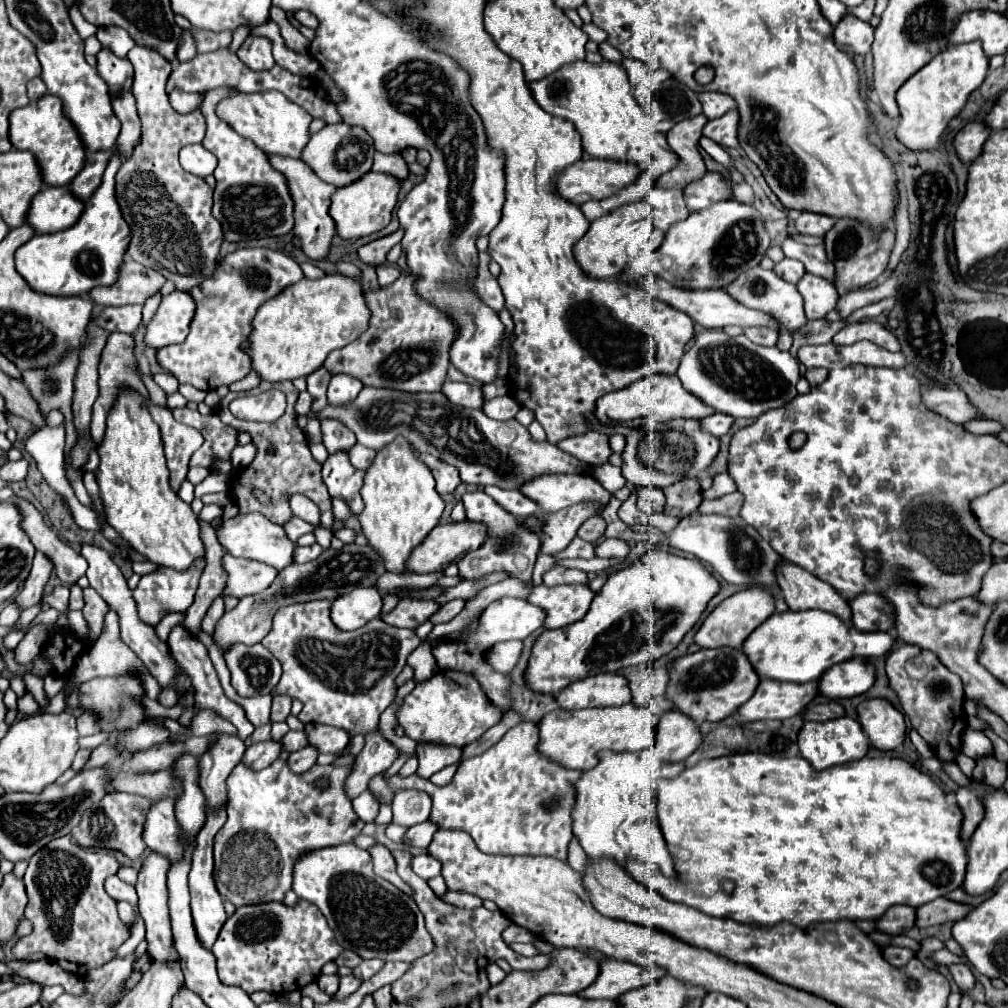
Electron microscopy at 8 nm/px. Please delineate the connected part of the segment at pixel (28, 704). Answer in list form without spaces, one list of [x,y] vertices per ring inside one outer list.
[[[26,692],[24,696],[18,698],[17,708],[19,708],[19,712],[23,712],[23,714],[33,714],[33,712],[39,710],[39,704],[35,702],[35,698],[33,698],[31,693]]]

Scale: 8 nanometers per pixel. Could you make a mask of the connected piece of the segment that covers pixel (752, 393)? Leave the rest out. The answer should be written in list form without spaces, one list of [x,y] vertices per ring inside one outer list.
[[[701,330],[701,332],[697,332],[693,348],[687,350],[681,358],[677,376],[689,392],[699,396],[705,404],[713,406],[717,412],[729,414],[733,418],[757,418],[757,416],[765,414],[767,410],[781,408],[781,406],[789,404],[797,396],[795,384],[801,378],[799,362],[789,352],[783,352],[777,346],[767,348],[767,346],[753,344],[743,334],[731,338],[723,330]]]

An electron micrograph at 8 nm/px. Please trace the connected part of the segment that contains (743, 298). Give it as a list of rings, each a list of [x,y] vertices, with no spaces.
[[[761,266],[749,268],[749,272],[743,272],[741,276],[737,276],[737,280],[733,280],[733,284],[725,286],[723,290],[731,298],[735,298],[739,304],[773,316],[777,320],[777,324],[787,332],[795,332],[797,328],[803,328],[807,324],[807,316],[803,312],[803,296],[797,292],[795,284],[785,282],[773,270],[763,270]]]

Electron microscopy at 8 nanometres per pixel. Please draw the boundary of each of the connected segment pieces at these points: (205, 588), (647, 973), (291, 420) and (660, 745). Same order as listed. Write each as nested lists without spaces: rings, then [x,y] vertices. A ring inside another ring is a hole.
[[[201,522],[201,534],[203,534],[203,540],[205,540],[205,560],[209,560],[209,564],[205,566],[205,570],[201,574],[199,588],[197,588],[197,594],[195,594],[195,602],[187,610],[187,618],[183,622],[185,630],[195,638],[203,630],[201,622],[203,622],[209,606],[213,604],[215,598],[219,598],[223,594],[225,584],[227,584],[227,572],[221,566],[221,560],[225,556],[225,548],[221,548],[221,544],[217,544],[211,524]]]
[[[603,958],[597,980],[579,996],[585,998],[609,998],[615,1000],[621,994],[647,986],[649,982],[665,976],[663,968],[643,968],[633,962]]]
[[[285,382],[285,384],[259,384],[255,390],[251,390],[249,394],[239,394],[239,392],[229,392],[221,402],[219,402],[219,418],[229,424],[231,428],[235,428],[237,432],[249,432],[251,442],[257,448],[257,454],[253,458],[253,462],[237,476],[237,480],[231,482],[231,498],[239,508],[239,514],[249,514],[249,512],[261,512],[263,516],[267,516],[271,522],[275,524],[285,524],[293,512],[289,508],[289,496],[293,494],[303,494],[307,498],[311,498],[319,508],[321,508],[321,526],[331,528],[333,524],[333,512],[331,512],[331,496],[321,480],[321,464],[317,464],[311,456],[309,444],[307,440],[303,440],[303,432],[297,426],[297,414],[295,414],[295,402],[299,396],[299,390],[293,386],[293,382]],[[277,388],[287,396],[287,412],[277,420],[277,422],[245,422],[235,418],[229,412],[229,402],[239,398],[239,396],[249,396],[249,394],[259,394],[263,390],[271,390]],[[253,490],[261,490],[265,492],[271,502],[269,504],[261,504],[255,496]]]
[[[669,710],[659,718],[657,728],[657,756],[661,762],[685,760],[701,744],[701,730],[695,720],[679,710]]]

